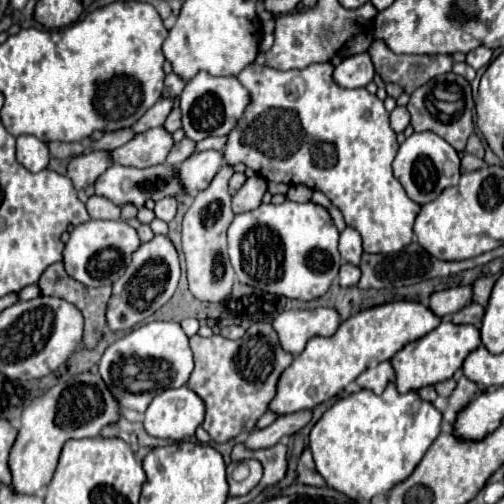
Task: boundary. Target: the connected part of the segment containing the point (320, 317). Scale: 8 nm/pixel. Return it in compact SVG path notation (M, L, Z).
M313 308L313 310L289 310L275 318L273 328L279 334L283 350L293 356L301 354L307 340L313 336L333 336L341 324L335 308Z

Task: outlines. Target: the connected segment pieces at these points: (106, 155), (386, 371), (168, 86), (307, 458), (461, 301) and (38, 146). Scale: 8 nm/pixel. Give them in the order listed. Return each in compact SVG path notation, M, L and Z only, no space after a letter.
M95 150L95 152L89 152L89 154L75 156L69 162L67 176L73 180L77 190L83 190L83 188L91 186L111 164L113 164L111 152Z
M381 362L379 366L365 370L355 382L361 388L367 388L367 390L373 390L375 394L381 394L391 380L395 380L395 372L393 372L391 362Z
M171 72L171 74L167 74L167 78L165 78L165 92L163 92L163 98L177 98L181 92L183 92L183 88L185 88L185 80L181 80L175 72Z
M305 448L303 454L301 454L301 458L299 458L297 474L299 474L299 482L303 482L303 484L309 484L309 486L325 486L325 480L315 470L315 464L313 464L311 450L309 448Z
M455 286L455 288L449 288L449 290L441 290L441 292L431 294L431 298L429 298L429 310L435 316L443 318L447 314L459 312L471 300L473 300L471 286Z
M23 134L17 138L17 160L29 170L29 172L39 172L47 168L49 164L49 150L47 144L41 142L35 136Z

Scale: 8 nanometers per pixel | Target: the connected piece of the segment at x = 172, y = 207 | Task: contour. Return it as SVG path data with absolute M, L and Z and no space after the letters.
M163 198L155 204L155 216L163 222L171 222L177 212L177 200L175 198Z

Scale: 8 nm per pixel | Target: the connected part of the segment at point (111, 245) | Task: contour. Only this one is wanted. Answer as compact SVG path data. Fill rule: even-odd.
M89 220L75 226L69 242L63 250L63 262L69 276L85 286L105 286L121 278L121 272L129 266L131 254L141 246L137 230L123 220ZM115 260L115 262L109 262Z

